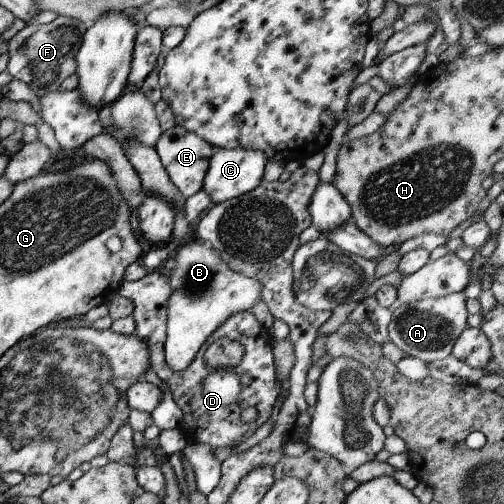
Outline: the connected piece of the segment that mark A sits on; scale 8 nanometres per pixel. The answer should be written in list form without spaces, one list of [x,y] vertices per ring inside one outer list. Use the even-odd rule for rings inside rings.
[[[463,291],[451,293],[441,298],[428,298],[415,302],[400,304],[391,308],[391,316],[388,324],[388,341],[392,342],[399,350],[410,357],[417,357],[423,362],[437,362],[450,354],[451,348],[457,336],[466,327],[467,309]]]

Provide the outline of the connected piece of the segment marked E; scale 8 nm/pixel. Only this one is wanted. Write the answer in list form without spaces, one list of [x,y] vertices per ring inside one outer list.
[[[174,125],[160,134],[154,148],[171,184],[181,193],[183,198],[189,198],[202,189],[208,162],[214,151],[214,148],[206,140]]]

